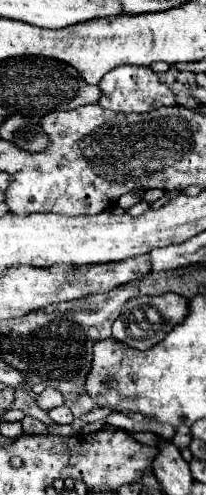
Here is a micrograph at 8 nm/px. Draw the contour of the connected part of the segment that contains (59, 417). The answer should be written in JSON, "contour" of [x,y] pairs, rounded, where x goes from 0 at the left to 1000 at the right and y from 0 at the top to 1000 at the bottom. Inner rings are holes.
{"contour":[[[296,818],[296,822],[267,822],[267,826],[248,826],[238,830],[238,842],[267,851],[267,855],[286,855],[286,859],[316,859],[316,855],[354,855],[354,834],[345,834],[345,826],[325,822],[325,818]]]}

